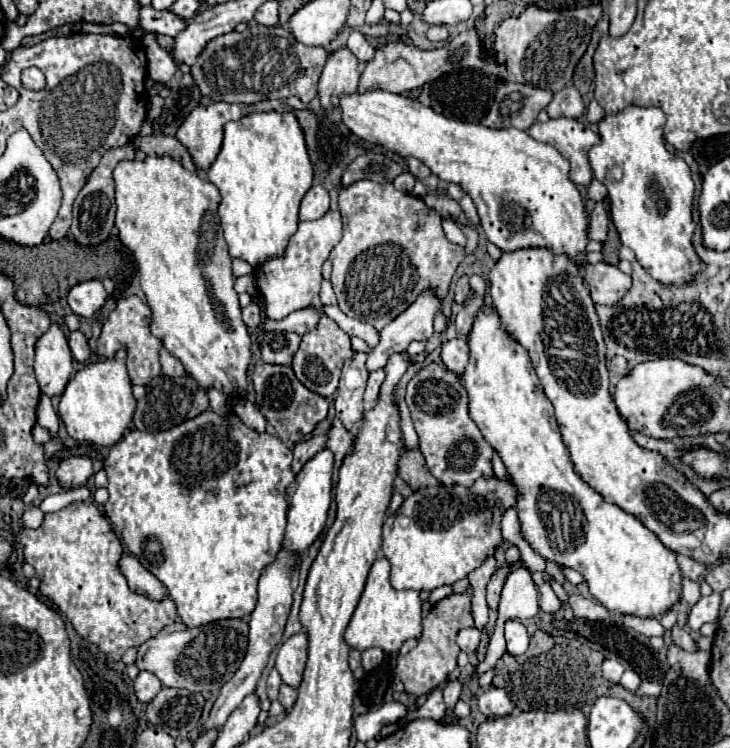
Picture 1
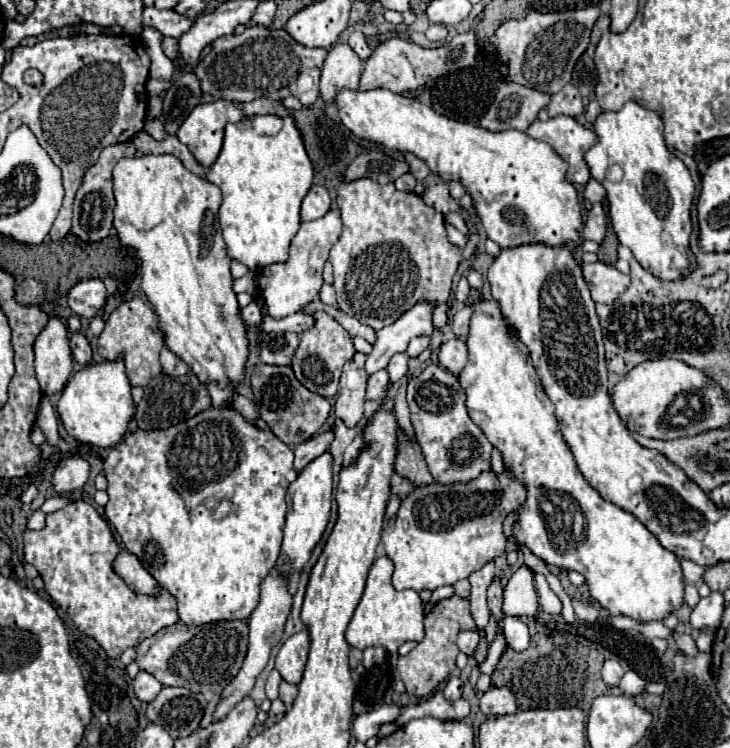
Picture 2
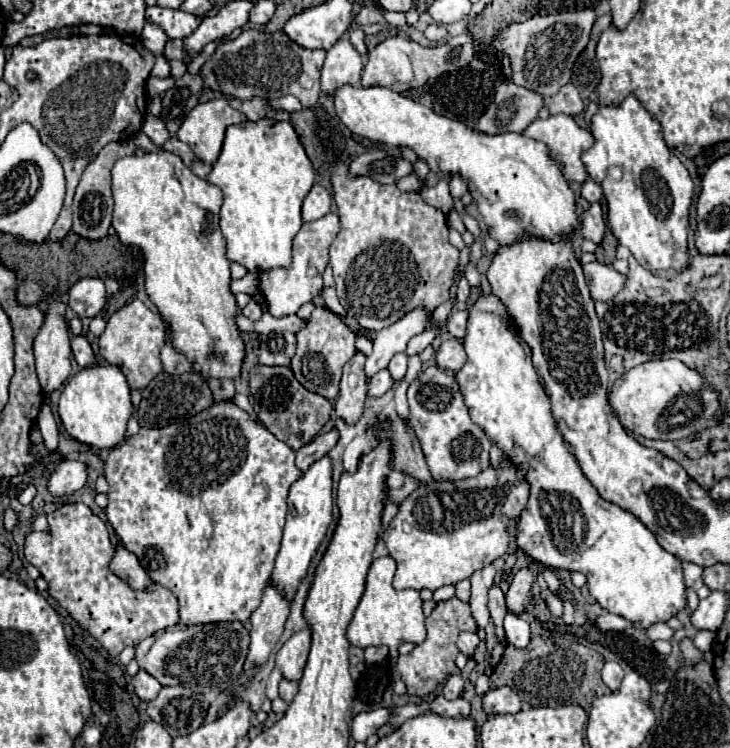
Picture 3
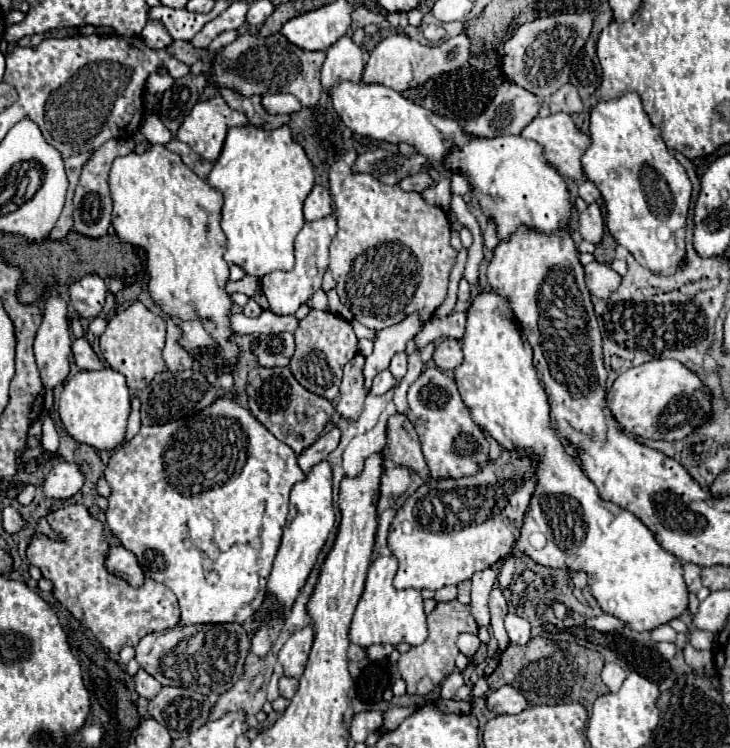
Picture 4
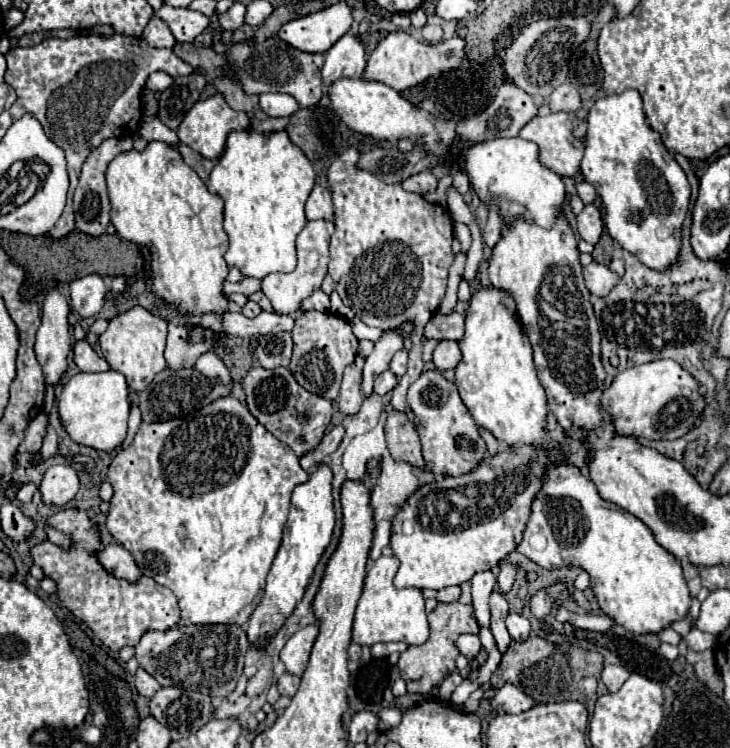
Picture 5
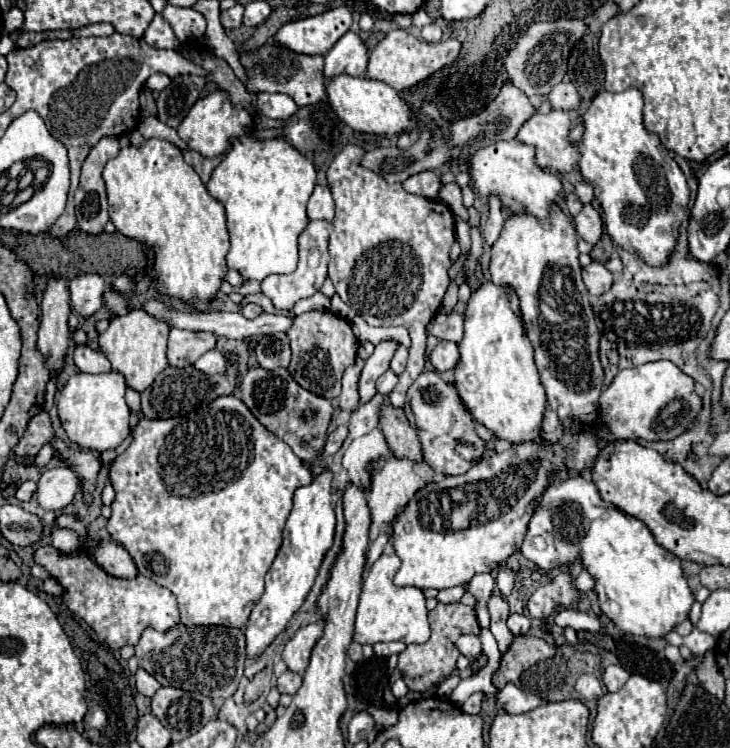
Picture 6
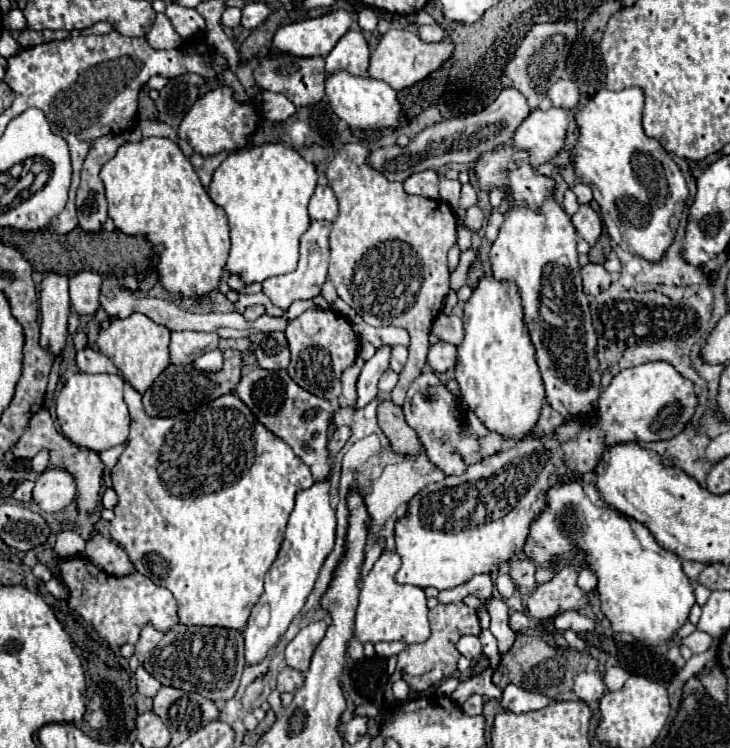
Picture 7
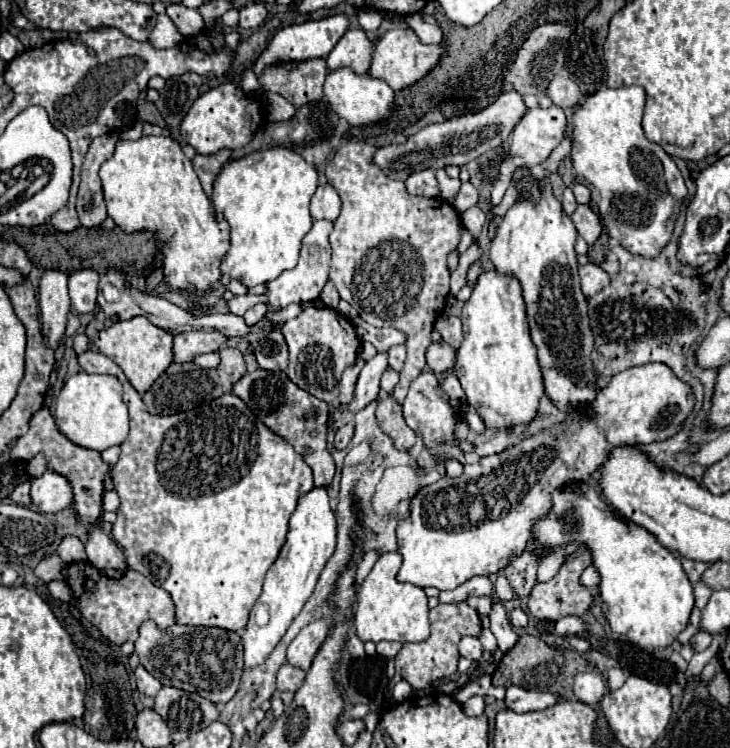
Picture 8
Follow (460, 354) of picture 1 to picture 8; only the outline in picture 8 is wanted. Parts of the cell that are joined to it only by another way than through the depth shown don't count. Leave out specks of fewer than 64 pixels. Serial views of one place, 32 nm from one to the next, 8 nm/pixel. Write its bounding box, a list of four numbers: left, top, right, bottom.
[426,342,456,372]

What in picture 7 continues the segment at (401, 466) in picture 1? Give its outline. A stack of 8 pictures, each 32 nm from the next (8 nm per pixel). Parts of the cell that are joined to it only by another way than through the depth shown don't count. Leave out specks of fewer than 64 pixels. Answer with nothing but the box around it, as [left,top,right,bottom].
[378,400,420,456]

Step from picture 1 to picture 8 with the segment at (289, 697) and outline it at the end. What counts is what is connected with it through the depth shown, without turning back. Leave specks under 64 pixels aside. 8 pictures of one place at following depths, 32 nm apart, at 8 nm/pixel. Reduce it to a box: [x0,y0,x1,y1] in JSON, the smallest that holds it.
[278,664,306,692]

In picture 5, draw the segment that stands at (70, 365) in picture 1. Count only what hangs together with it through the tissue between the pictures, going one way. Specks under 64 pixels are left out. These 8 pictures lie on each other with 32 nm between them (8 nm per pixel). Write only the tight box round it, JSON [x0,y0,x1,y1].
[34,288,72,386]

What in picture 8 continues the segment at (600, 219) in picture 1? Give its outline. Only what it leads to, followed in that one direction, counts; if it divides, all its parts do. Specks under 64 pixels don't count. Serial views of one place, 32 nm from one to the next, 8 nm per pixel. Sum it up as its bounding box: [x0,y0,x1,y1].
[570,206,602,246]

